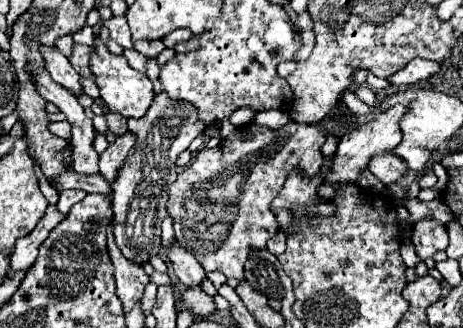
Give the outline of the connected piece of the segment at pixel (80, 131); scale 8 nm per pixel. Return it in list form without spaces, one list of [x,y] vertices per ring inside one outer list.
[[[38,70],[34,74],[34,82],[38,82],[38,90],[42,98],[50,100],[60,108],[60,112],[66,114],[66,120],[72,124],[72,138],[70,138],[70,158],[72,158],[72,170],[78,174],[98,174],[98,152],[94,150],[92,142],[96,138],[96,130],[92,126],[92,120],[86,116],[80,102],[62,86],[58,86],[46,70]]]

